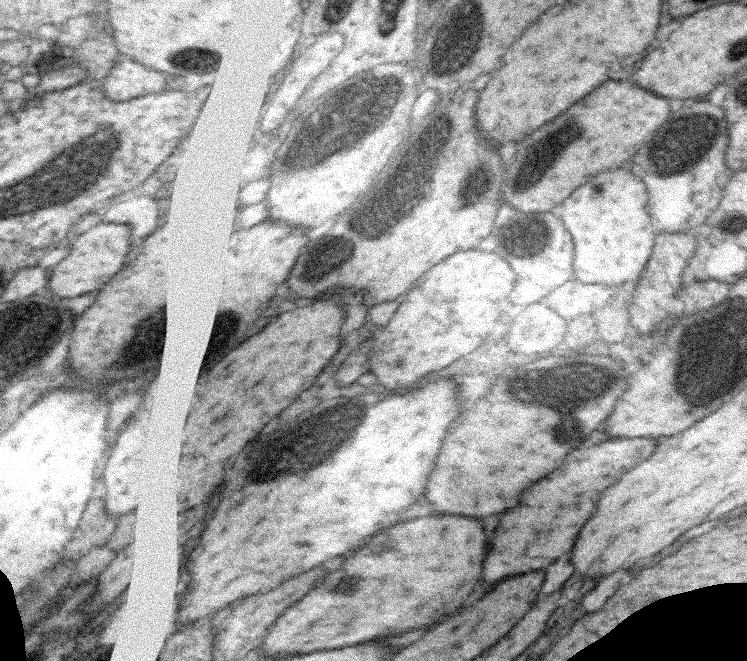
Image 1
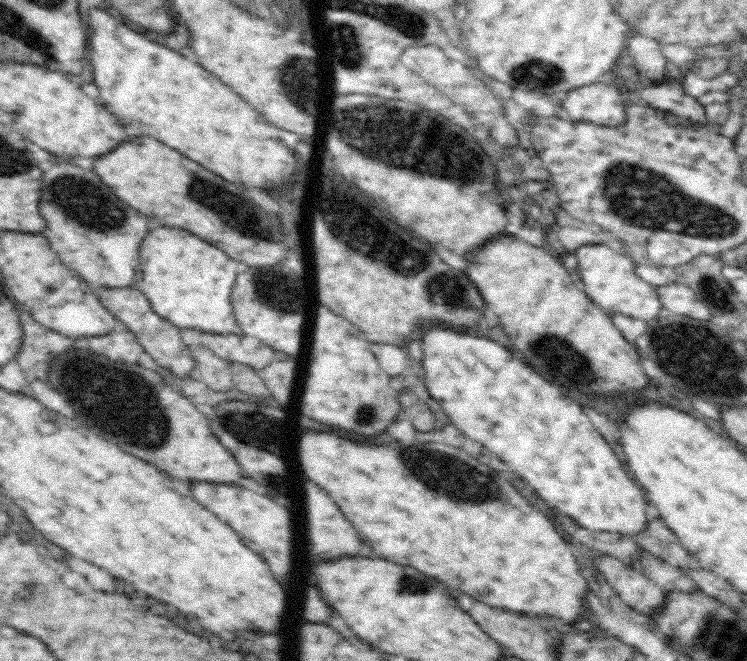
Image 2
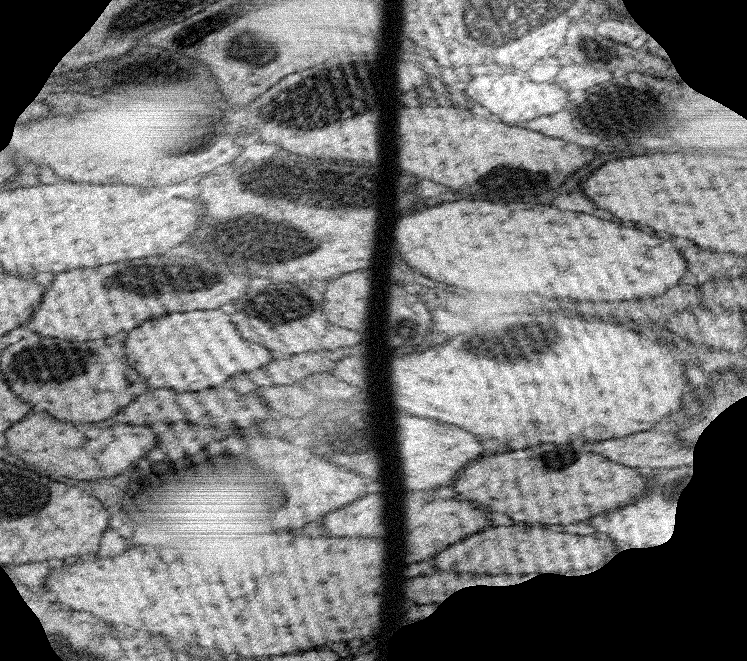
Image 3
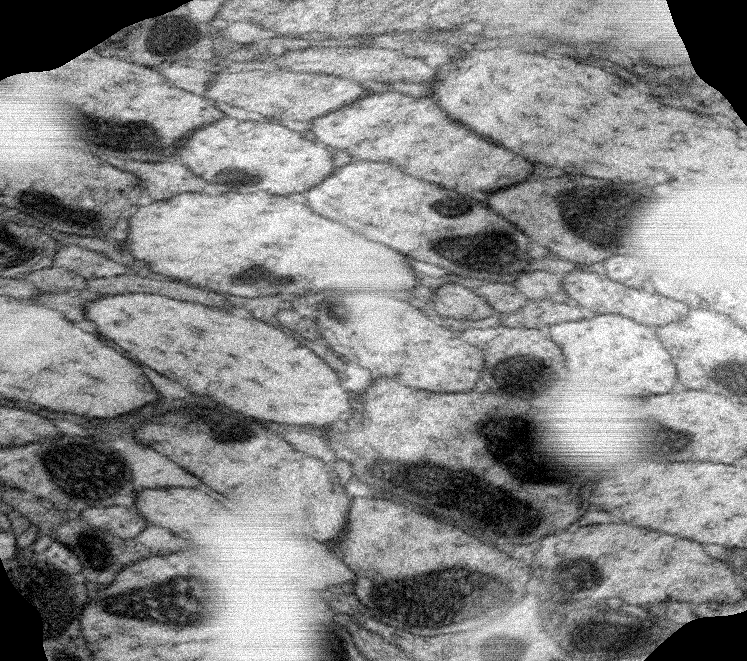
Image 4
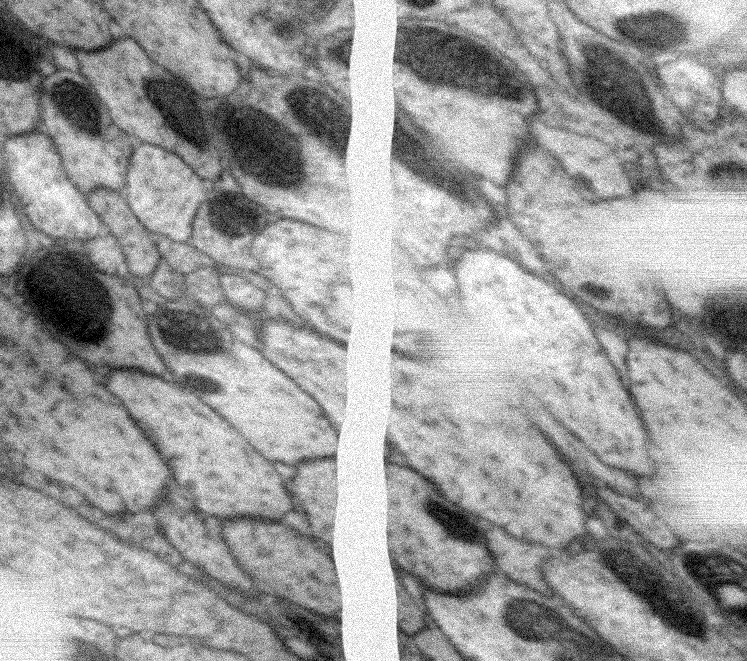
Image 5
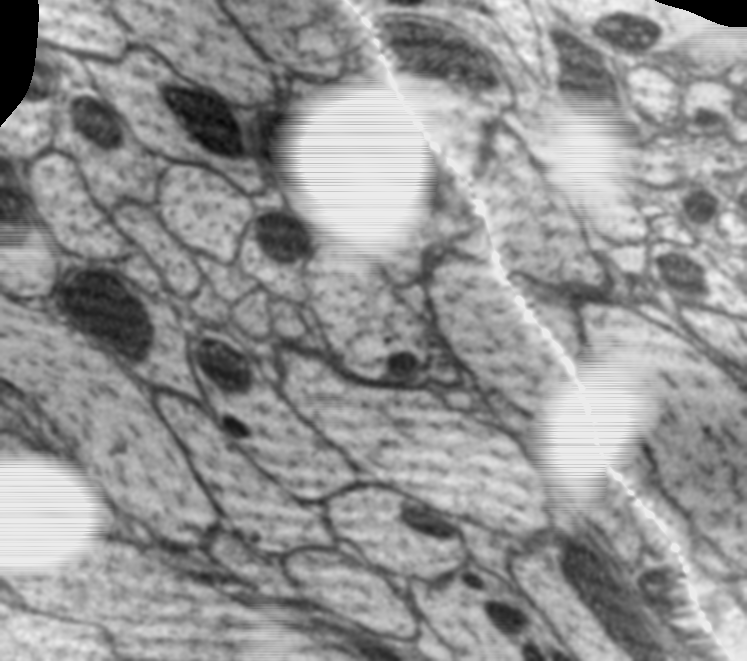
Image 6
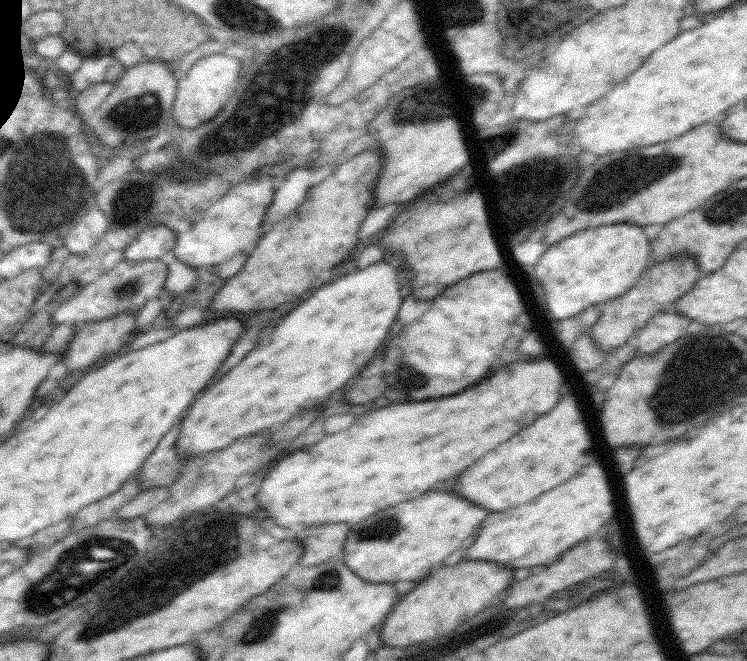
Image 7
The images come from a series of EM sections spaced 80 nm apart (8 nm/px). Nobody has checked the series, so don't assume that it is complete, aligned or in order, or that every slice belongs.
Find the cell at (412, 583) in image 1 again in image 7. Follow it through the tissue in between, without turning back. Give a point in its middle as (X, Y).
(404, 542)

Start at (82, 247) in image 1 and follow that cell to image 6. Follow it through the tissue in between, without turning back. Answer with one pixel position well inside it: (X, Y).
(614, 213)

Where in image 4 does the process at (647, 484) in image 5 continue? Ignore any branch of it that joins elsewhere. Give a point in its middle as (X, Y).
(69, 302)

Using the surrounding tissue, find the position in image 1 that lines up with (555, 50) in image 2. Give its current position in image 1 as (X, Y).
(171, 28)

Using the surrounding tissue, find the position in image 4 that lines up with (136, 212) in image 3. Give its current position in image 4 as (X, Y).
(630, 500)

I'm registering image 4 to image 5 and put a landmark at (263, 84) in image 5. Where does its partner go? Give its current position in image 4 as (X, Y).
(582, 513)

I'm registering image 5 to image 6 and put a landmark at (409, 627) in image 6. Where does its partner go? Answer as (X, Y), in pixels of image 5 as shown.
(407, 617)

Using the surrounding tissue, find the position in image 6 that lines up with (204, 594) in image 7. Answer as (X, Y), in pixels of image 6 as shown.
(577, 617)

